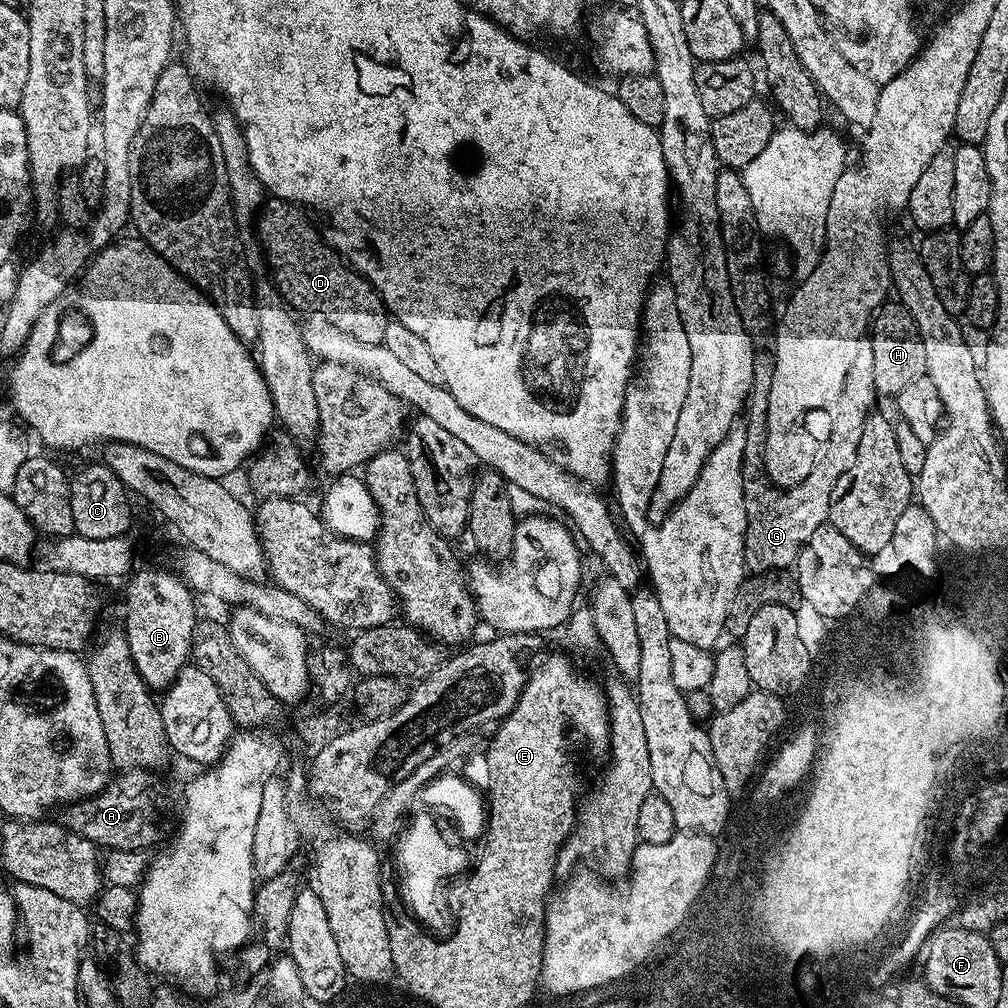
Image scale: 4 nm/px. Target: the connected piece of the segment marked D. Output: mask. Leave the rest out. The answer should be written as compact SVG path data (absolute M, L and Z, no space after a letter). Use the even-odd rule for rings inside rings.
M275 198L269 199L259 213L260 240L264 243L268 264L272 267L271 279L275 289L283 297L284 303L293 309L301 308L305 314L323 316L338 330L358 338L360 342L383 344L386 326L390 321L384 299L370 281L349 267L325 243L303 214L297 205Z

